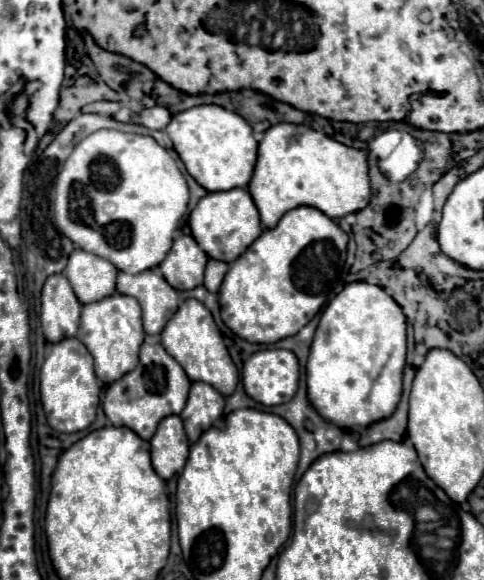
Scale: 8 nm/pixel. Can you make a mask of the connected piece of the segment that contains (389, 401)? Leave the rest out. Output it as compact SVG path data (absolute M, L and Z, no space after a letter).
M367 282L347 284L319 318L307 360L307 396L319 416L343 430L365 430L389 418L403 390L403 368L407 354L407 324L401 307L383 288Z

